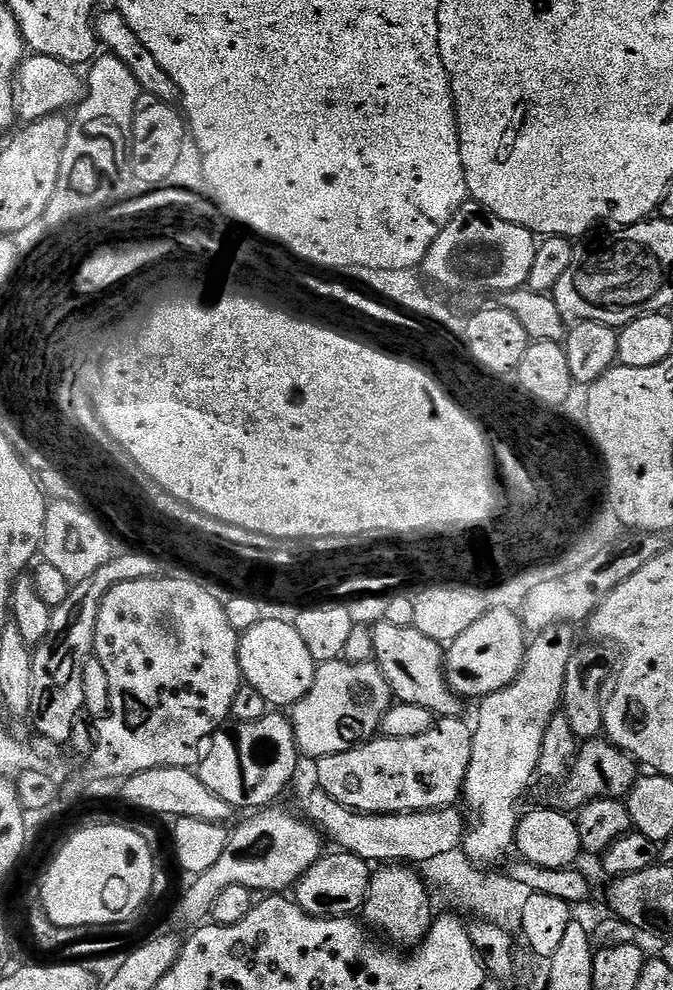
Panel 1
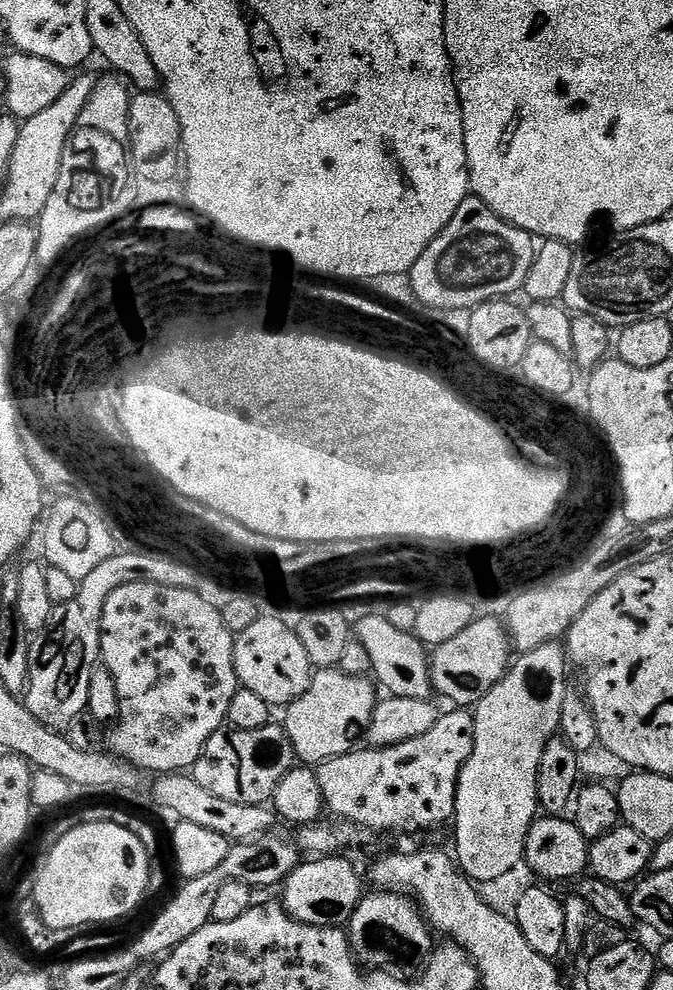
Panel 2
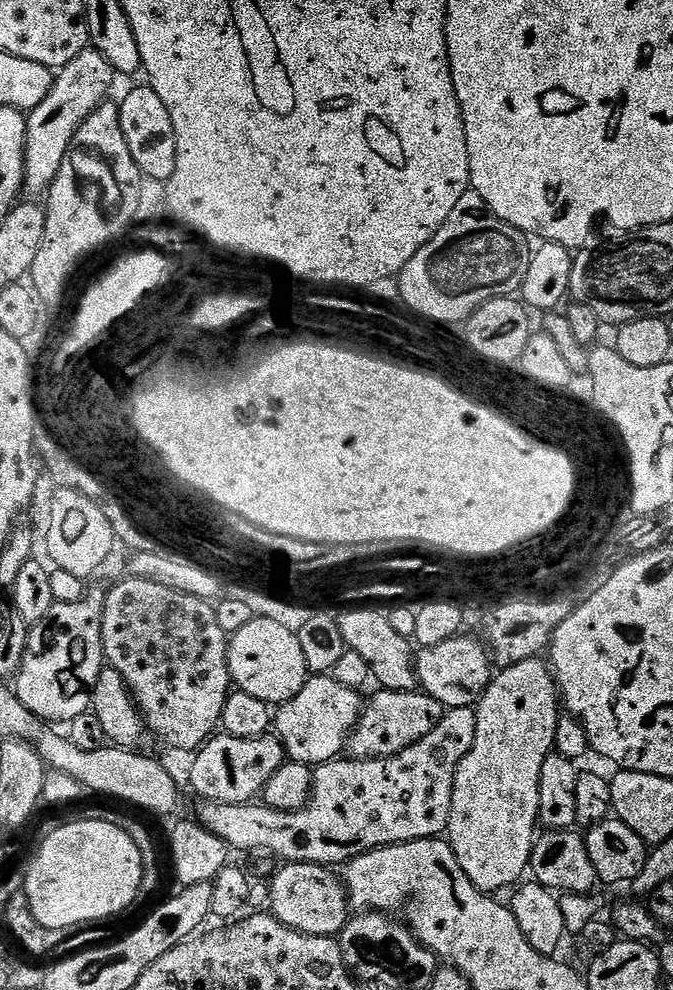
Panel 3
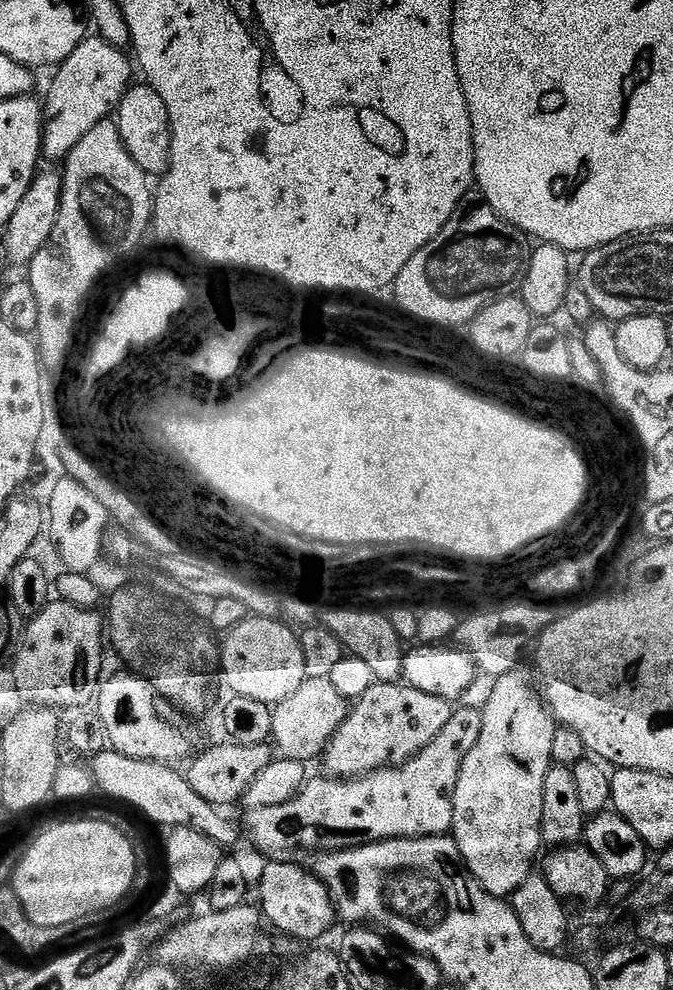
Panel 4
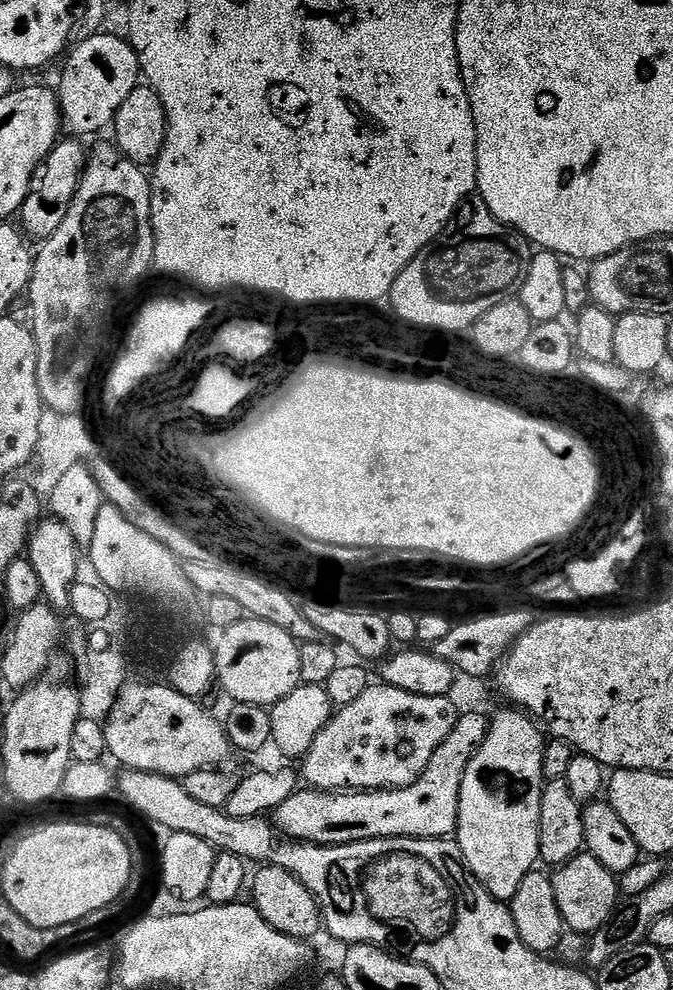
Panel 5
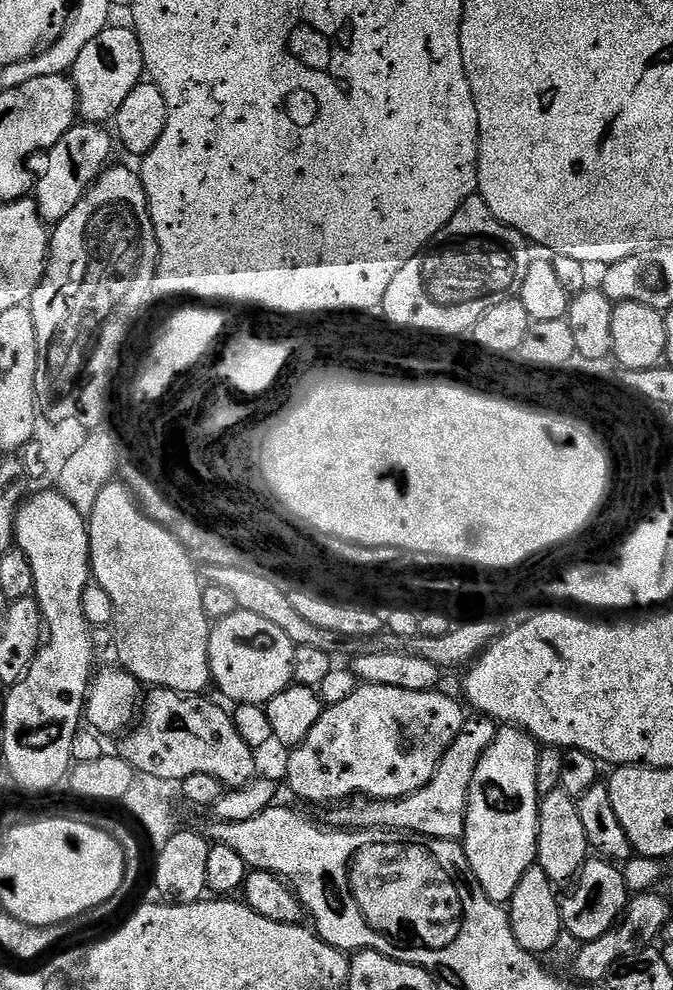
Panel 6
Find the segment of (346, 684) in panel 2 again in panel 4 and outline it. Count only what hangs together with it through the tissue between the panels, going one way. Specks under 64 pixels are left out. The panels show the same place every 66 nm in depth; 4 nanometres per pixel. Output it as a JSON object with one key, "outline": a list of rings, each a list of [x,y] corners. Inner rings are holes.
{"outline":[[[307,679],[302,686],[298,686],[298,691],[286,698],[286,702],[273,707],[274,730],[271,743],[275,751],[286,760],[305,762],[315,756],[316,759],[323,757],[324,749],[348,717],[349,711],[349,701],[344,700],[338,690],[334,690],[328,679]]]}

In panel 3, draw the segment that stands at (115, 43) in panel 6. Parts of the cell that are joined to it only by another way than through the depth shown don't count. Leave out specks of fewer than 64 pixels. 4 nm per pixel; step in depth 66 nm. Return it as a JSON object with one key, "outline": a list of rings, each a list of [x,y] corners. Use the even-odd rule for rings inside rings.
{"outline":[[[85,50],[74,58],[66,67],[55,73],[50,94],[37,108],[27,113],[28,130],[26,150],[24,151],[24,188],[27,191],[47,193],[52,187],[58,170],[62,170],[62,162],[72,145],[74,134],[78,134],[78,126],[94,114],[94,110],[109,99],[108,91],[112,88],[114,73],[110,62],[102,54],[94,50]]]}

